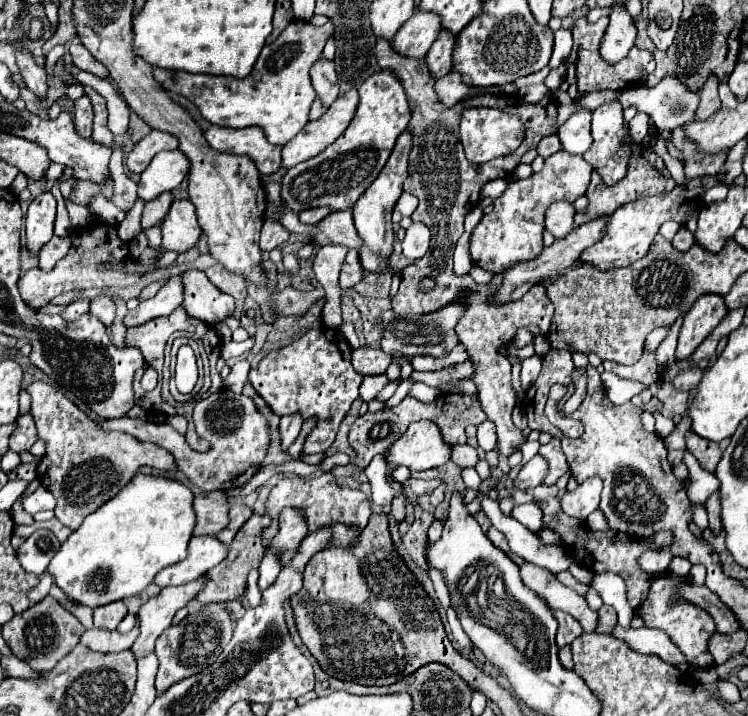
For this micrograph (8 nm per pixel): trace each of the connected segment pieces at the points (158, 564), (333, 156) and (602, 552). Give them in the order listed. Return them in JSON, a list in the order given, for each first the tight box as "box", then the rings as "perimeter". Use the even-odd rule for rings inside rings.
[{"box":[48,474,196,608],"perimeter":[[[136,474],[124,492],[90,514],[90,518],[62,542],[48,566],[54,584],[70,602],[90,608],[140,594],[162,568],[186,558],[192,526],[196,524],[192,498],[190,488],[180,482],[164,476]],[[96,574],[102,574],[100,586],[94,584]]]},{"box":[280,70,408,212],"perimeter":[[[386,70],[366,78],[358,94],[358,110],[344,134],[318,156],[290,168],[282,176],[280,196],[290,210],[302,212],[318,206],[332,206],[332,210],[352,208],[384,168],[396,138],[408,126],[408,100],[404,98],[404,90],[400,90],[400,82]]]},{"box":[536,498,672,608],"perimeter":[[[544,498],[540,502],[540,508],[544,512],[542,516],[542,528],[536,532],[536,536],[542,534],[542,530],[552,530],[556,532],[560,538],[562,538],[562,544],[566,548],[574,548],[574,556],[580,558],[582,562],[588,560],[588,566],[594,570],[594,572],[614,572],[618,574],[620,578],[624,578],[626,586],[628,586],[628,602],[632,608],[640,606],[646,596],[648,596],[648,590],[652,586],[652,582],[658,578],[658,576],[664,576],[664,574],[648,574],[640,568],[638,564],[638,558],[642,552],[646,550],[660,550],[662,546],[670,546],[672,544],[672,532],[668,530],[660,530],[652,536],[648,536],[646,542],[642,542],[640,538],[636,536],[630,536],[630,534],[624,534],[624,532],[614,532],[614,530],[606,530],[606,532],[594,532],[588,528],[588,524],[580,518],[570,518],[562,512],[560,508],[560,498]]]}]

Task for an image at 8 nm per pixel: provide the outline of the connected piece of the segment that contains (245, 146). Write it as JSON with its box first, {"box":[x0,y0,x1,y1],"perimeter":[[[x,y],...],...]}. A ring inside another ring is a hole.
{"box":[206,126,282,176],"perimeter":[[[210,126],[206,132],[206,142],[210,148],[226,154],[246,154],[254,160],[258,172],[262,176],[270,176],[278,172],[280,168],[280,152],[282,146],[272,146],[262,130],[256,130],[256,126],[250,128],[222,128],[222,126]]]}

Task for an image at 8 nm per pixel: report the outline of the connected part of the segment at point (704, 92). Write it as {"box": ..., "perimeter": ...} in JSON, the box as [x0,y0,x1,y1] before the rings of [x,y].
{"box":[696,74,722,120],"perimeter":[[[710,74],[708,82],[700,90],[700,106],[696,110],[696,120],[706,120],[712,114],[716,114],[722,108],[722,102],[718,98],[718,76]]]}

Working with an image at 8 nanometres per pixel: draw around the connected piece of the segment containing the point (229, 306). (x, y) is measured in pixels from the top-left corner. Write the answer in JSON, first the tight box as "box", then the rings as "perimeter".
{"box":[180,270,234,326],"perimeter":[[[186,270],[180,274],[184,286],[184,310],[206,322],[208,326],[216,326],[234,310],[234,298],[230,294],[220,292],[202,270]]]}

